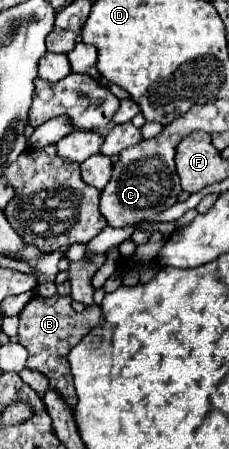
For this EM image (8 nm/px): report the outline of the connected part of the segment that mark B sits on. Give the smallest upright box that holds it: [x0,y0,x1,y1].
[19,296,101,410]

